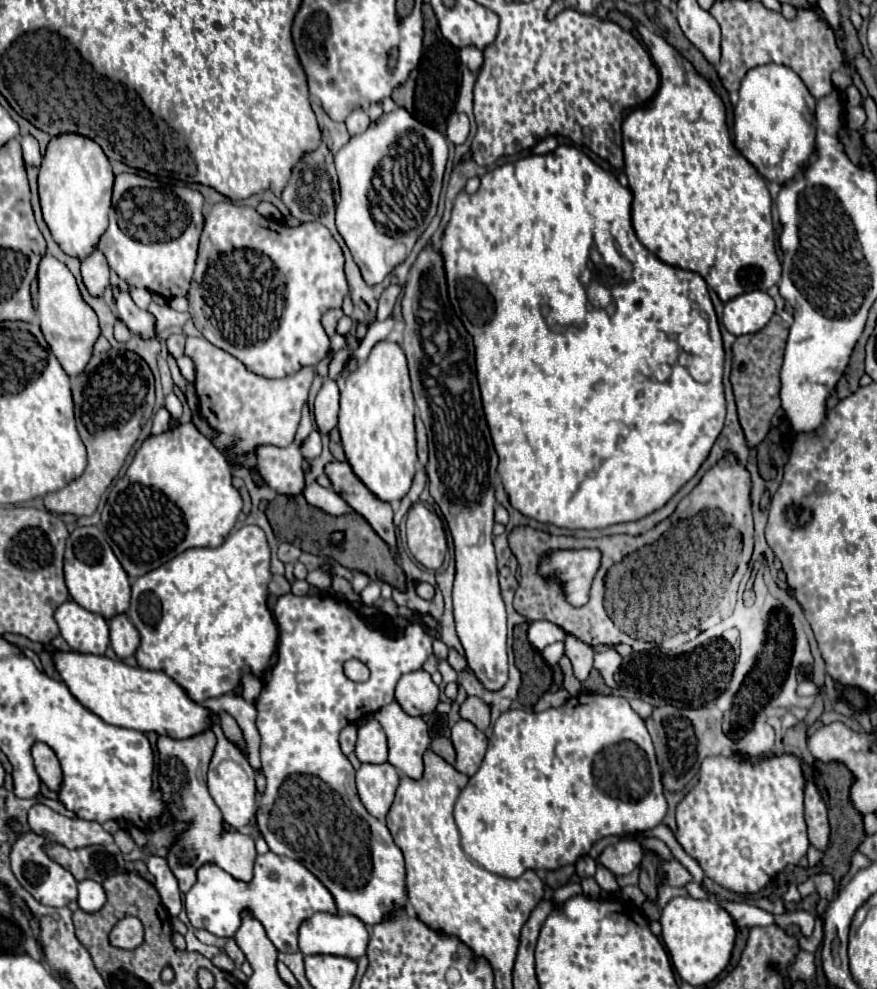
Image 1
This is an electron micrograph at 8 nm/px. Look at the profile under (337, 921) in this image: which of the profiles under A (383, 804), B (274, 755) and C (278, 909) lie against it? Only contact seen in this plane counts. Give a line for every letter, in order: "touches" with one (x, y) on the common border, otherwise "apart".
A: apart
B: touches (355, 916)
C: touches (308, 918)

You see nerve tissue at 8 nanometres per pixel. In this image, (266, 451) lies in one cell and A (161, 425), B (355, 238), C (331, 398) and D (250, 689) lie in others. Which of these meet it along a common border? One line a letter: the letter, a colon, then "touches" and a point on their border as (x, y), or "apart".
A: apart
B: apart
C: touches (314, 420)
D: apart

